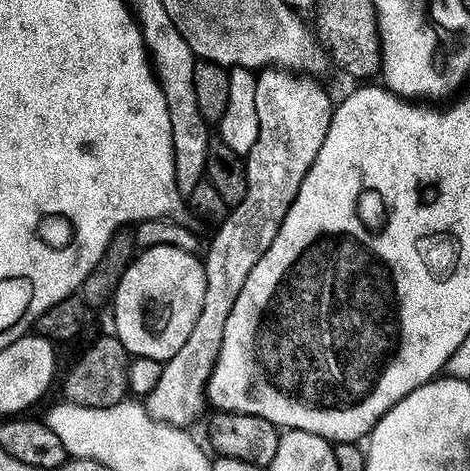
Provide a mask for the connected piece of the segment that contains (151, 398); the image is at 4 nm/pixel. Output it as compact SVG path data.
M265 68L259 71L254 88L254 108L258 108L258 140L254 140L254 148L246 155L246 196L237 206L229 209L223 222L215 227L216 235L208 246L208 255L203 255L204 275L206 276L206 296L202 312L198 312L198 320L182 348L173 358L163 363L158 384L143 399L143 405L150 417L166 425L188 428L206 407L206 391L208 377L216 367L216 358L220 354L222 336L226 328L226 320L230 316L230 308L234 308L234 300L238 300L238 292L242 292L242 284L246 284L246 276L250 276L250 268L258 264L258 260L274 244L274 236L278 236L278 228L282 228L282 220L294 200L298 196L298 188L306 176L306 172L314 164L318 156L318 148L322 148L322 140L326 140L326 132L330 128L330 120L334 109L333 99L328 99L326 91L308 76L295 78L295 73L284 68Z

